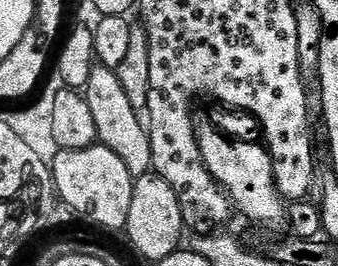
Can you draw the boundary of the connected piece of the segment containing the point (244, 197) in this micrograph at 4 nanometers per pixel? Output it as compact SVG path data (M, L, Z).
M209 121L198 122L196 139L211 176L227 192L238 212L257 223L277 223L286 218L287 205L276 188L275 167L266 146L229 137Z

